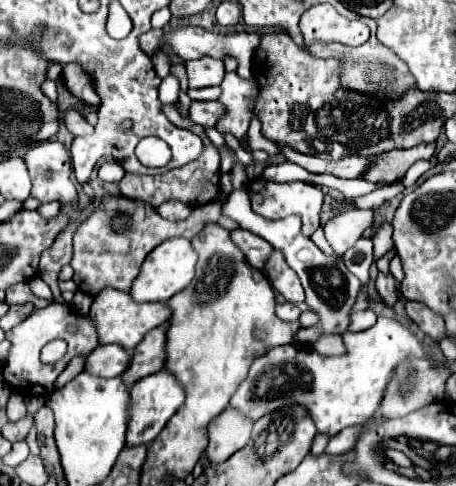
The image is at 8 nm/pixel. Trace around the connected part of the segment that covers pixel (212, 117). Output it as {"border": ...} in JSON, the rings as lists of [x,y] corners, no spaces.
{"border":[[[192,102],[190,104],[190,120],[200,126],[214,126],[218,120],[218,114],[222,114],[220,102]]]}

